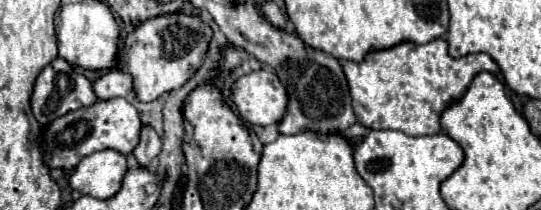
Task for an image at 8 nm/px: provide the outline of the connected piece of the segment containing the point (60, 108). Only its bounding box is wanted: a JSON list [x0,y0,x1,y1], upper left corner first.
[30,59,96,125]

